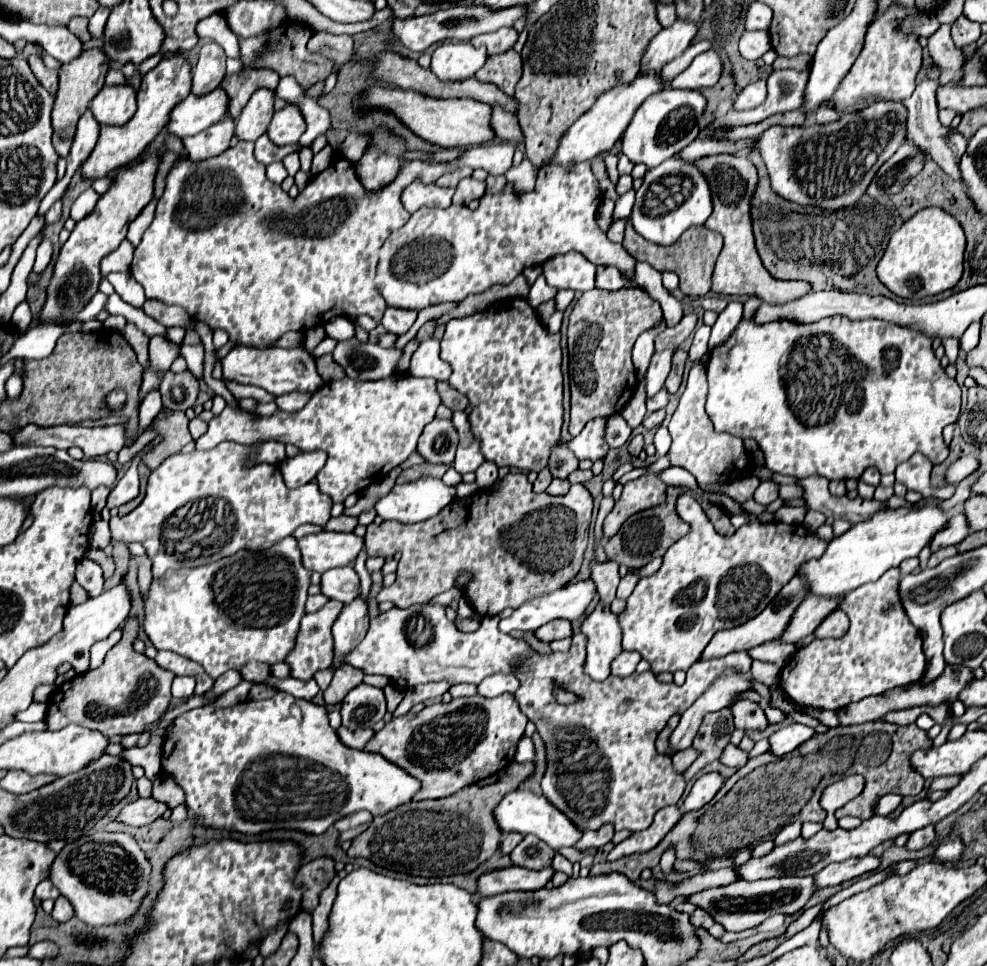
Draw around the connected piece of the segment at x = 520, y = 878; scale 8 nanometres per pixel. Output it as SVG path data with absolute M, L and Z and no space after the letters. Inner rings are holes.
M508 866L500 870L486 872L478 878L476 882L476 894L480 898L484 896L496 896L502 892L510 890L538 890L546 886L546 882L552 878L554 868L544 868L544 872L534 872L534 870L524 870L520 866Z

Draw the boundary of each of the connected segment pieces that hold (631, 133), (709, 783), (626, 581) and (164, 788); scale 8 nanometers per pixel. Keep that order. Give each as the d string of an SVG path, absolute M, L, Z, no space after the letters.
M666 88L658 94L652 94L636 110L632 122L622 134L622 152L632 162L642 162L648 168L658 166L660 162L672 158L678 150L688 146L700 130L700 118L706 110L706 98L698 90L674 90Z
M708 772L700 776L684 800L684 810L690 812L708 804L716 796L716 792L722 788L722 784L724 784L724 776L718 772Z
M629 569L629 572L626 574L626 576L620 580L616 592L616 598L626 600L633 592L639 579L640 577L637 574L634 574L634 570Z
M160 776L154 780L154 792L152 796L160 802L166 802L170 808L184 802L184 790L170 780L170 776Z

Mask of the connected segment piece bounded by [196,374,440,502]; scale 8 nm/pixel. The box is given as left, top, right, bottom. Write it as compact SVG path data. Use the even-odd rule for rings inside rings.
M394 374L384 380L364 382L346 376L326 384L300 412L278 410L268 418L252 418L248 412L226 406L220 416L208 422L208 432L196 440L196 450L208 450L226 440L238 444L280 440L298 446L302 452L326 450L328 462L316 476L318 486L334 502L344 502L350 494L384 480L392 468L400 466L416 450L420 432L434 418L438 406L436 380Z

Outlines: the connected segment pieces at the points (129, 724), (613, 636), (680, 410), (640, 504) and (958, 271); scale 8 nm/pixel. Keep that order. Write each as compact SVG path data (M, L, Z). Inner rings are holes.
M130 616L124 624L122 640L106 654L100 668L88 670L58 686L52 700L48 700L48 716L44 718L44 724L50 730L78 724L90 730L100 730L106 736L134 734L142 732L148 722L154 722L168 708L174 672L160 668L156 660L134 650L132 644L138 638L138 630L140 618Z
M598 604L596 610L584 620L580 632L588 636L588 656L584 672L592 680L606 680L610 676L612 660L622 652L622 630L616 616L608 606Z
M694 364L688 374L686 390L668 424L668 430L672 434L672 448L668 452L668 458L672 466L682 466L688 472L692 472L698 484L720 486L736 480L738 476L748 476L750 458L744 448L744 440L728 432L716 432L716 428L712 428L712 420L708 420L708 414L704 410L704 384L706 384L706 370L702 368L702 364Z
M646 474L624 484L622 496L616 500L612 512L604 520L604 538L614 536L628 516L660 506L666 500L666 484L656 474Z
M930 206L916 212L908 222L896 230L888 242L888 248L876 268L878 278L902 298L924 298L944 292L958 284L962 276L966 238L960 222L942 208Z

